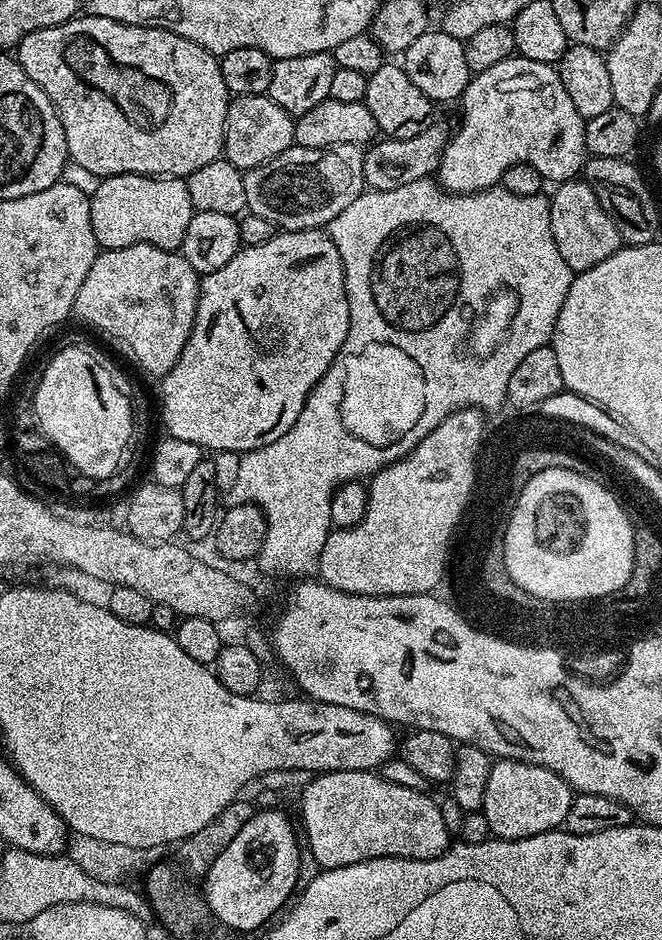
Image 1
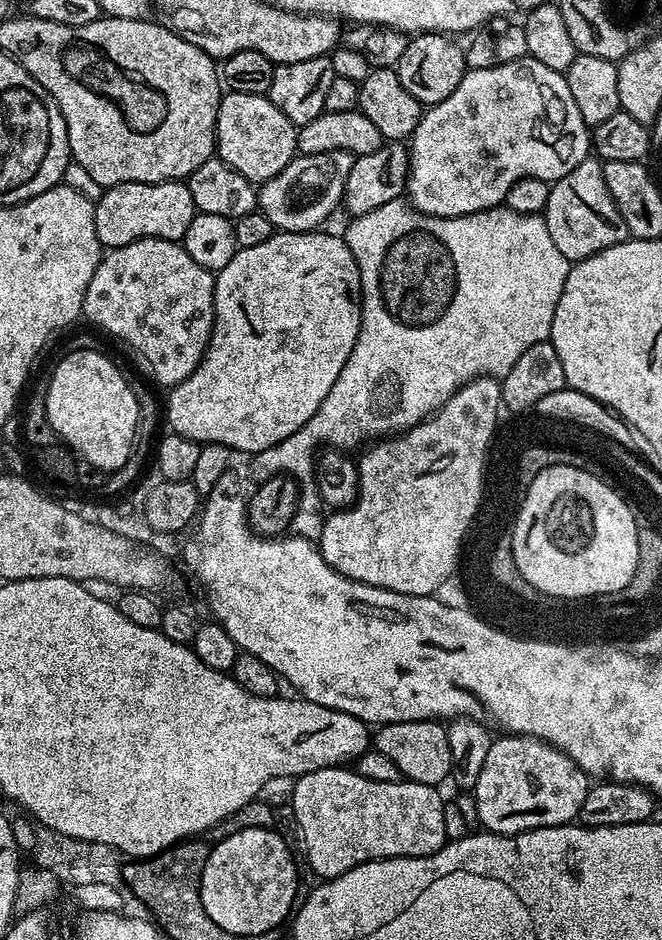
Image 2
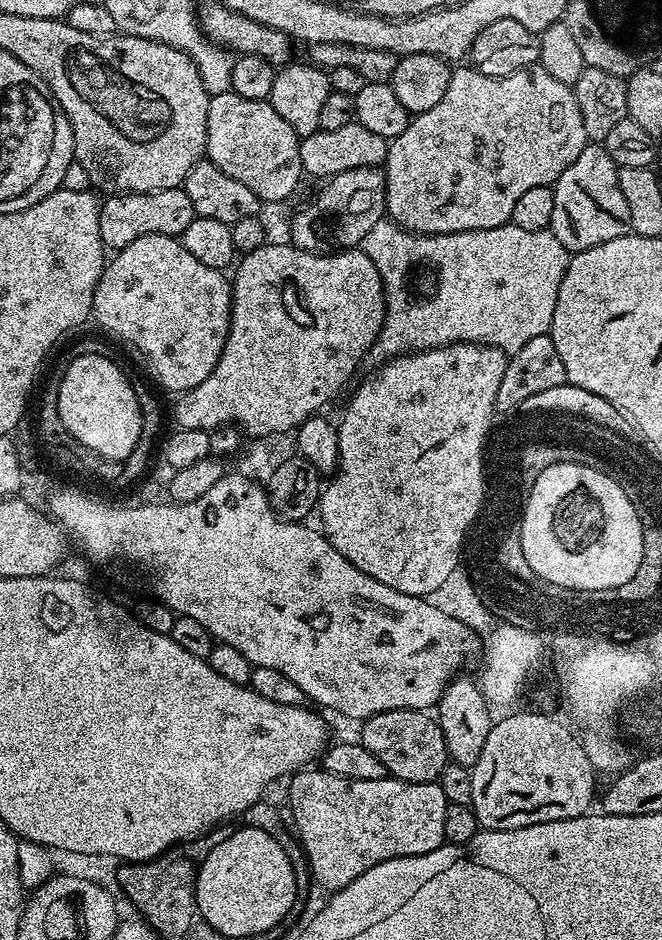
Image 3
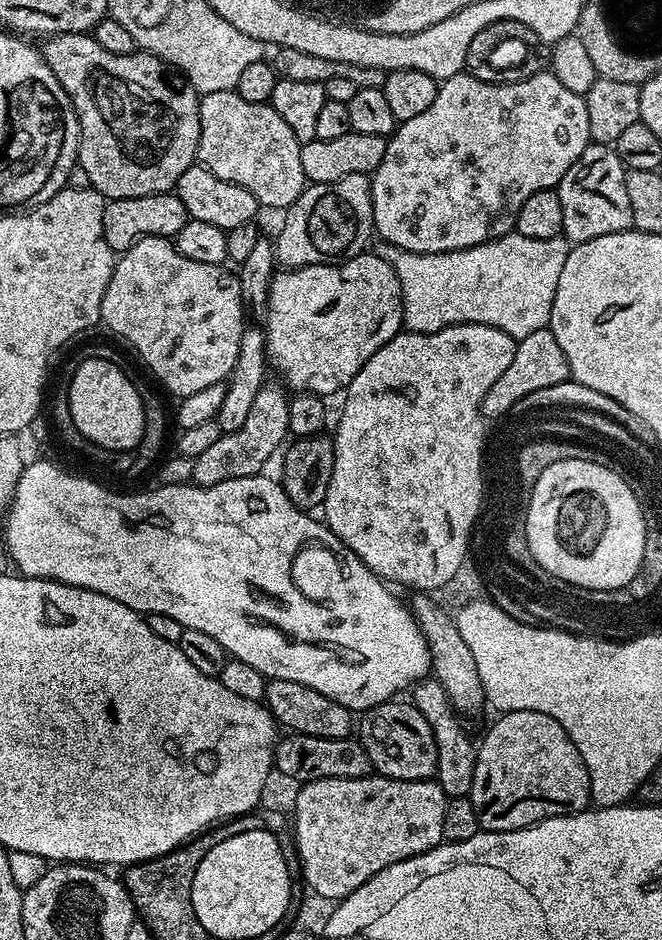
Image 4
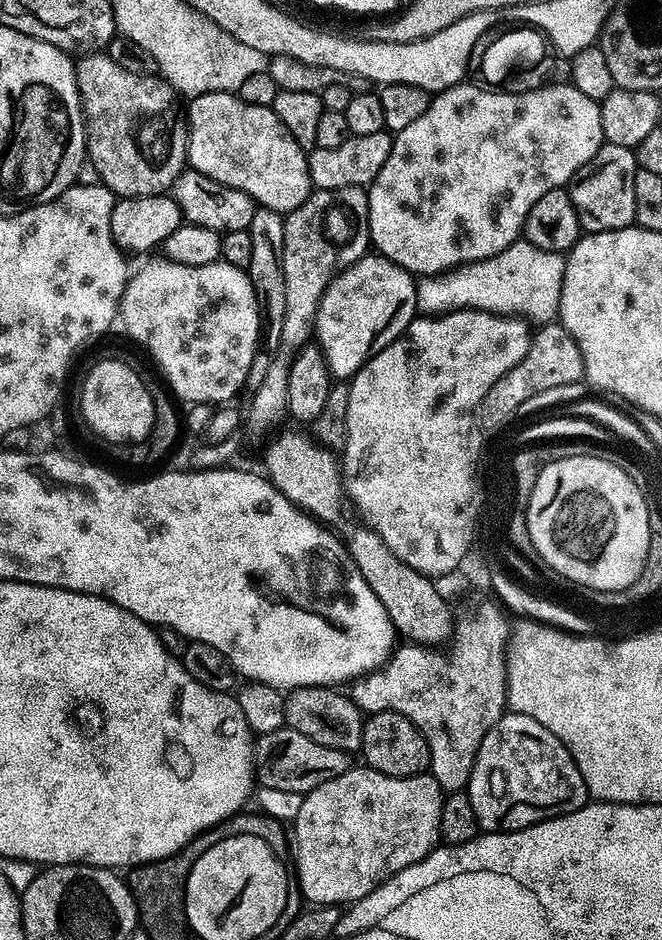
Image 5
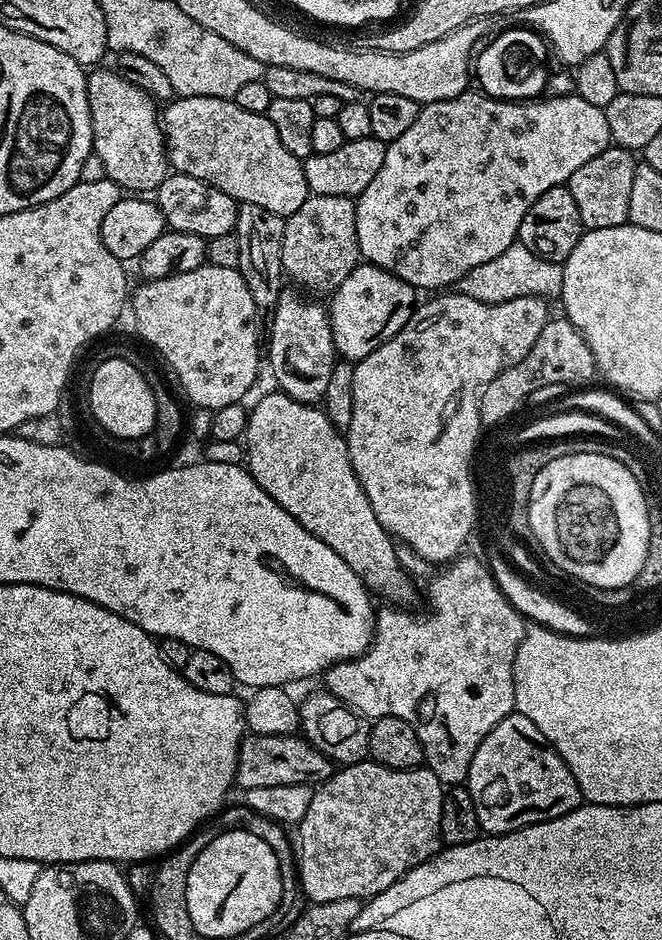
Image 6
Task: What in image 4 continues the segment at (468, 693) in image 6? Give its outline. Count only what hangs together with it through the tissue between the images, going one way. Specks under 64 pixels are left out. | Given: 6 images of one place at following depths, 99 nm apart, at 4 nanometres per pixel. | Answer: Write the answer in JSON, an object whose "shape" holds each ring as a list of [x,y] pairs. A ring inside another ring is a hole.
{"shape":[[[425,678],[415,685],[410,692],[411,703],[430,722],[430,730],[434,730],[434,742],[438,746],[438,766],[434,777],[445,797],[468,796],[474,782],[474,766],[476,765],[477,745],[472,744],[468,732],[463,728],[461,717],[452,709],[452,703],[446,698],[446,690],[435,678]]]}

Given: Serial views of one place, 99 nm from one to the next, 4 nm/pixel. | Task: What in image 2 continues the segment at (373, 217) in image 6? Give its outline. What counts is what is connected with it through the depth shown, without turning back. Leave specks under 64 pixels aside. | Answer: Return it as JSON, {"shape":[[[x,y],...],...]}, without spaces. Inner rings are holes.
{"shape":[[[531,58],[506,62],[502,66],[493,68],[468,68],[462,82],[458,82],[454,94],[450,94],[450,98],[442,98],[442,102],[431,105],[421,115],[418,126],[411,134],[406,200],[418,211],[425,212],[427,216],[465,216],[487,208],[499,208],[504,203],[508,188],[514,186],[514,182],[518,182],[522,178],[538,178],[555,182],[566,174],[570,174],[570,170],[574,170],[574,166],[589,159],[589,156],[590,128],[584,123],[582,114],[578,114],[578,106],[574,106],[574,97],[570,95],[568,77],[565,73],[550,70],[550,66],[542,66],[542,62]]]}

